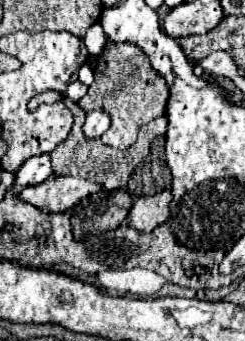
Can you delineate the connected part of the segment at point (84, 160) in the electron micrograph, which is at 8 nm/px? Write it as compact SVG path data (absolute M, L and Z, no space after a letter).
M67 99L67 107L69 107L69 109L73 111L73 115L75 115L75 125L73 125L69 137L67 137L61 145L57 145L57 147L51 151L51 161L53 161L55 175L85 177L85 179L91 179L91 181L97 181L97 183L105 185L105 189L109 189L109 191L113 191L113 189L123 189L123 187L127 185L127 181L129 181L133 169L149 155L149 149L151 149L153 139L167 133L167 117L161 115L161 117L153 119L151 123L141 125L137 141L135 141L127 151L117 151L117 149L113 149L113 147L103 145L101 139L87 139L87 137L85 137L82 126L85 122L86 113L79 107L79 103Z

